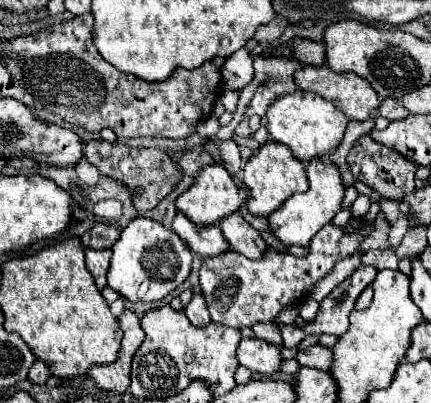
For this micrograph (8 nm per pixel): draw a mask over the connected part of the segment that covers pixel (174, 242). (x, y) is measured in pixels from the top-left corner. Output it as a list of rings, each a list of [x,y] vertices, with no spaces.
[[[147,217],[131,219],[111,249],[113,257],[107,273],[107,285],[129,301],[163,299],[179,287],[191,271],[191,249],[187,249],[187,243],[179,239],[175,231]]]

